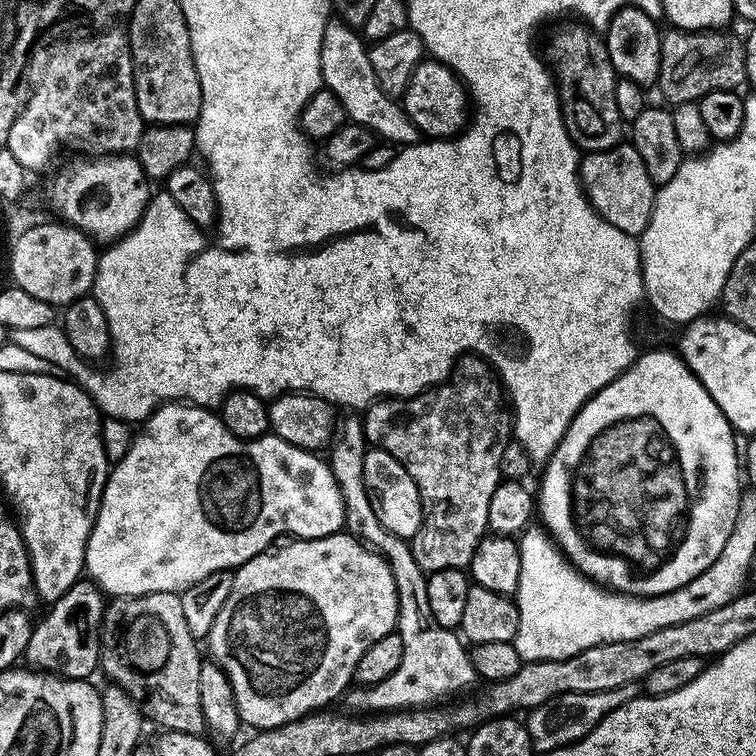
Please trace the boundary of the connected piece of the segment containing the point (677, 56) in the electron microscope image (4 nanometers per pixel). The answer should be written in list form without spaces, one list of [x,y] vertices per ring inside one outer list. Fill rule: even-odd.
[[[680,28],[665,31],[660,37],[660,79],[658,89],[669,105],[699,101],[714,90],[736,90],[748,79],[745,41],[731,36],[728,30],[683,32]]]

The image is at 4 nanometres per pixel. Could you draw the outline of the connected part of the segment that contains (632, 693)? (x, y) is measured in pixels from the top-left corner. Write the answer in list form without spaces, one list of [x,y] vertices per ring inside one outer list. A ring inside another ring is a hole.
[[[628,683],[626,686],[616,687],[610,691],[600,691],[594,694],[564,694],[531,709],[525,717],[525,724],[531,736],[533,751],[540,754],[550,754],[558,748],[568,744],[575,744],[589,735],[606,717],[618,706],[624,705],[641,695],[640,684]]]

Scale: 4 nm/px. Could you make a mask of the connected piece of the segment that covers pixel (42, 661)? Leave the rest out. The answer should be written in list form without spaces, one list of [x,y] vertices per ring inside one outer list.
[[[77,582],[74,586],[70,586],[70,590],[66,590],[66,594],[62,594],[62,598],[58,598],[51,605],[52,612],[35,621],[30,634],[30,646],[26,646],[24,660],[33,669],[50,672],[54,676],[63,676],[66,680],[88,680],[91,672],[95,673],[100,666],[100,624],[104,621],[105,607],[105,593],[95,584]]]

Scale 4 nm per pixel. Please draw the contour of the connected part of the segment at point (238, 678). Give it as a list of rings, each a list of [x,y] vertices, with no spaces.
[[[344,530],[317,540],[296,538],[288,543],[292,544],[286,545],[285,548],[277,547],[275,550],[261,552],[253,560],[247,560],[245,564],[235,569],[230,586],[230,598],[226,598],[226,606],[222,606],[222,610],[218,610],[218,618],[214,618],[214,626],[206,638],[206,648],[208,644],[209,650],[212,651],[211,659],[226,674],[226,678],[230,678],[230,686],[234,690],[240,719],[247,727],[249,724],[252,730],[277,728],[286,722],[294,722],[298,718],[331,705],[328,704],[331,700],[339,701],[349,685],[353,683],[358,658],[362,658],[362,654],[366,654],[366,650],[370,650],[370,646],[374,646],[374,642],[378,642],[378,638],[390,634],[396,628],[398,594],[394,574],[390,570],[387,560],[379,552],[372,551],[363,540]]]

